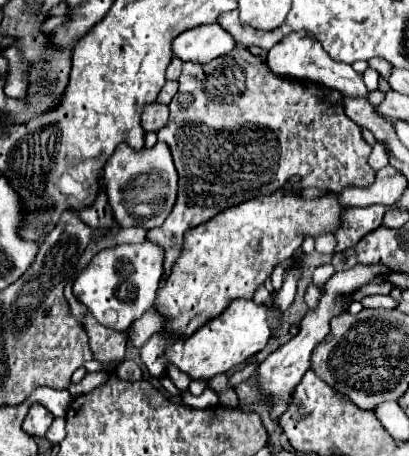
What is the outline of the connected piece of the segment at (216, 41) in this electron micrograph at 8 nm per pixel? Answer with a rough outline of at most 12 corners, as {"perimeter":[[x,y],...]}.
{"perimeter":[[217,24],[185,30],[173,54],[209,62],[235,48]]}

